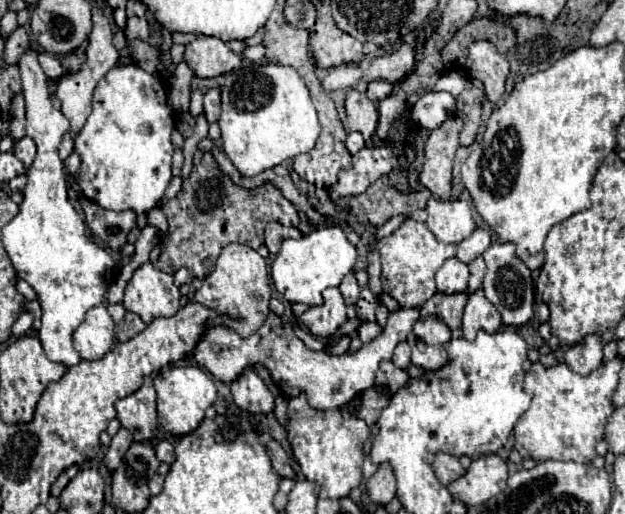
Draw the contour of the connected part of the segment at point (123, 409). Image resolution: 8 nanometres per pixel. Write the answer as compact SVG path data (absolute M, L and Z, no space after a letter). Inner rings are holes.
M147 378L137 392L115 402L115 410L121 426L129 430L137 430L135 438L139 442L149 440L155 432L155 426L157 426L155 400L157 400L157 394L153 388L153 380Z

